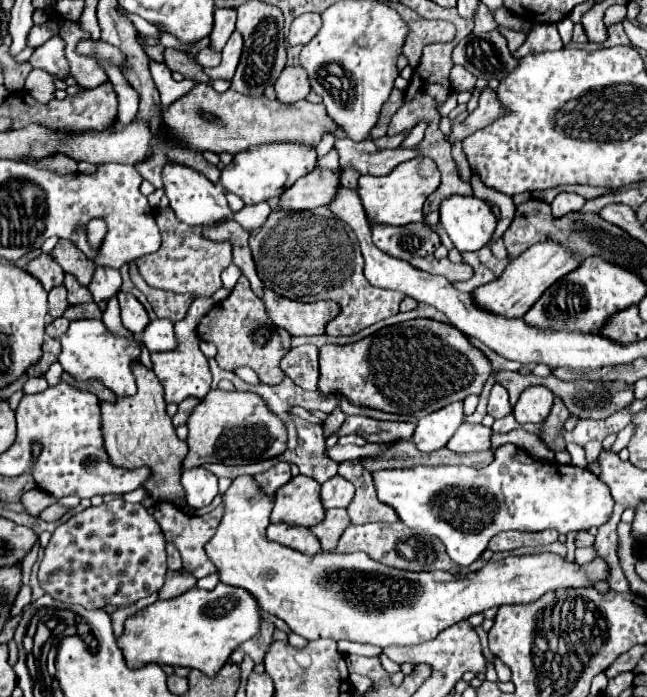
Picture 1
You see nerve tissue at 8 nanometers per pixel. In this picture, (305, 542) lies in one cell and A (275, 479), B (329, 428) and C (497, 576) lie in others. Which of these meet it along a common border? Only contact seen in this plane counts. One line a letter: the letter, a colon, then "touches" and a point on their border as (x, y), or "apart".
A: apart
B: apart
C: touches (288, 546)

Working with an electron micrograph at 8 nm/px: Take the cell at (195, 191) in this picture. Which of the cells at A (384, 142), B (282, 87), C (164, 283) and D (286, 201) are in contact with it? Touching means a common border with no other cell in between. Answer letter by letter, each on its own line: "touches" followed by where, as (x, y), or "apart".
A: apart
B: apart
C: touches (181, 221)
D: apart

